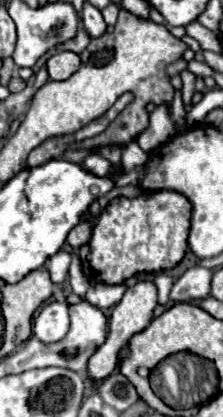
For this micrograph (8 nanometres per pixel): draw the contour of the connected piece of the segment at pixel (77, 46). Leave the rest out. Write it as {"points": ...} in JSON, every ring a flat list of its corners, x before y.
{"points":[[80,29,80,37,76,37,76,41,68,41,68,45,60,45,60,49,64,47,64,49,68,49,68,51,72,51,72,53,82,53,84,49,86,49,86,45,90,43,90,37,88,37,88,33,84,31,84,29]]}

